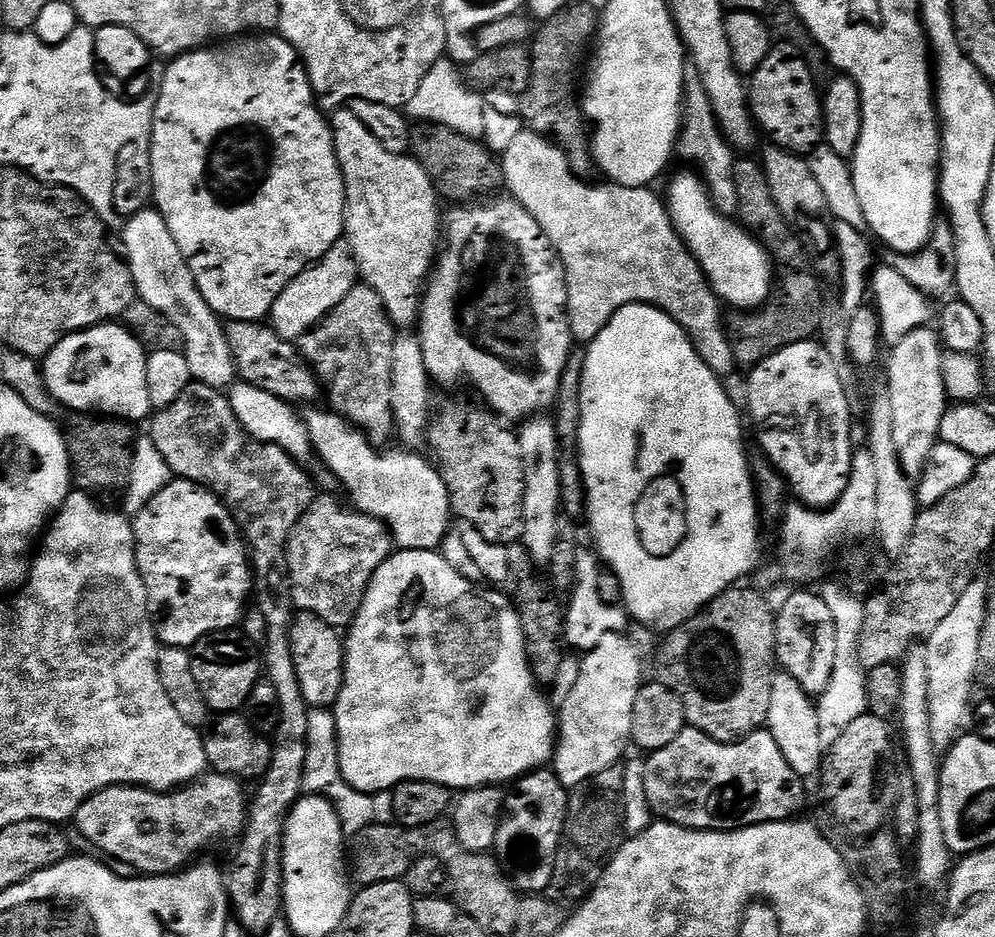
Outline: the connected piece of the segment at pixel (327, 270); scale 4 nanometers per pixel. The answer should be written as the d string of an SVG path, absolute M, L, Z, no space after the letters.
M335 244L324 257L302 274L298 274L298 278L290 282L290 286L286 286L270 313L272 328L288 338L299 338L311 333L324 317L331 314L334 306L338 306L338 302L342 302L342 298L350 294L350 290L358 287L359 280L356 279L360 276L360 268L346 244Z

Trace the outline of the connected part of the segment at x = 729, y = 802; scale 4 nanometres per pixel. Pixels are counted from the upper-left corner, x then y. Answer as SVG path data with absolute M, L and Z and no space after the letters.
M689 726L682 734L678 734L678 738L674 738L674 742L655 749L656 758L652 760L652 764L658 772L658 778L664 783L667 795L671 799L673 796L674 799L681 800L688 808L713 812L714 815L729 820L727 823L732 826L770 824L773 820L787 820L803 813L800 811L808 800L808 788L804 785L799 770L788 761L788 756L784 753L785 745L778 739L777 733L772 730L757 730L733 740L736 740L733 744L727 744L724 740L707 736L700 728Z

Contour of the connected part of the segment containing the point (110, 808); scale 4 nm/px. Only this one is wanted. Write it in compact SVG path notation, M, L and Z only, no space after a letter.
M205 774L198 782L185 784L179 790L157 790L138 784L115 784L95 792L89 800L80 803L74 817L74 825L92 844L110 852L120 860L133 864L140 874L172 874L184 870L199 852L204 852L215 840L232 840L243 837L250 819L250 804L237 777Z

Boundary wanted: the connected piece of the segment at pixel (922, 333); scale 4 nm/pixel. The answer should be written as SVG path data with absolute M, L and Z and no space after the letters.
M932 326L914 330L902 338L891 350L894 400L906 416L904 428L908 431L907 455L923 461L932 452L942 436L944 416L950 407L946 379L946 351L940 336Z

